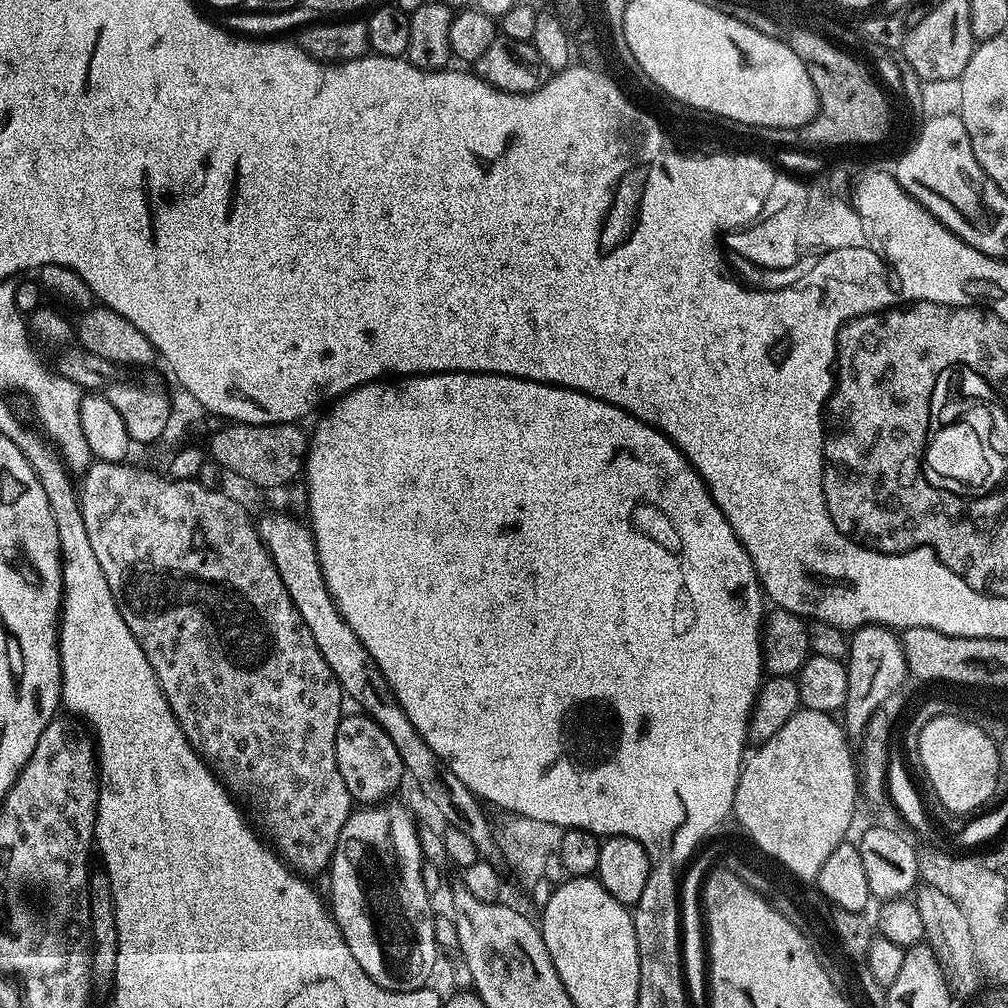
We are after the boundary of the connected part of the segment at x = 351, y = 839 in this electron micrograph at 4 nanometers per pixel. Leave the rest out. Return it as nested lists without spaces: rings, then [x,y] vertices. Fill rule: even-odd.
[[[381,802],[371,806],[357,807],[352,815],[348,817],[346,826],[342,826],[342,834],[338,834],[338,842],[336,843],[336,849],[332,855],[332,863],[330,865],[330,873],[332,872],[330,911],[332,917],[336,919],[336,925],[342,930],[342,938],[346,938],[346,946],[350,946],[350,954],[354,954],[355,960],[358,961],[358,966],[362,966],[362,970],[366,974],[370,974],[370,978],[374,978],[374,982],[378,982],[378,986],[382,986],[386,990],[405,992],[406,990],[423,988],[431,981],[428,979],[431,978],[432,971],[436,968],[436,955],[438,955],[436,935],[434,934],[436,916],[434,911],[432,912],[433,897],[426,890],[426,886],[422,886],[422,870],[426,861],[422,854],[422,846],[420,845],[418,830],[416,829],[417,817],[412,817],[412,812],[406,805],[392,803]]]

